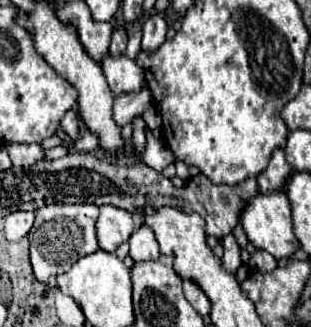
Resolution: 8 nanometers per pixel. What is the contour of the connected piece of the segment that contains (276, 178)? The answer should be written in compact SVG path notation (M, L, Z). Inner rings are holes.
M276 150L272 154L272 160L270 160L268 168L256 176L260 192L266 194L266 192L282 190L284 188L284 182L288 180L288 174L292 174L292 168L288 166L288 162L284 158L284 152L282 150Z

